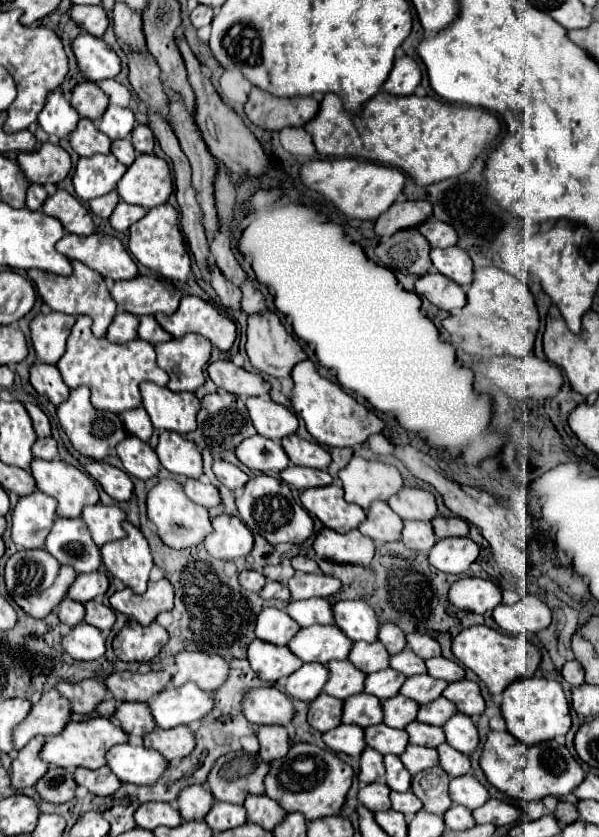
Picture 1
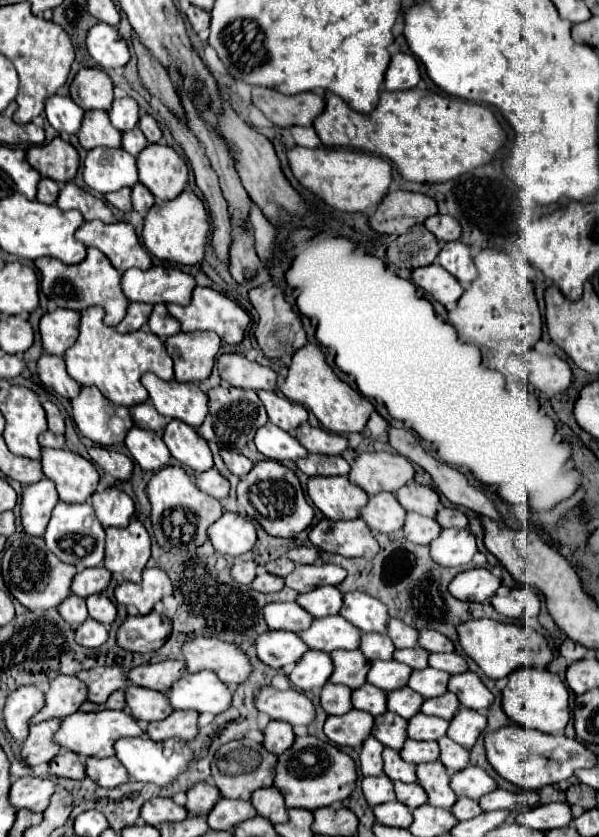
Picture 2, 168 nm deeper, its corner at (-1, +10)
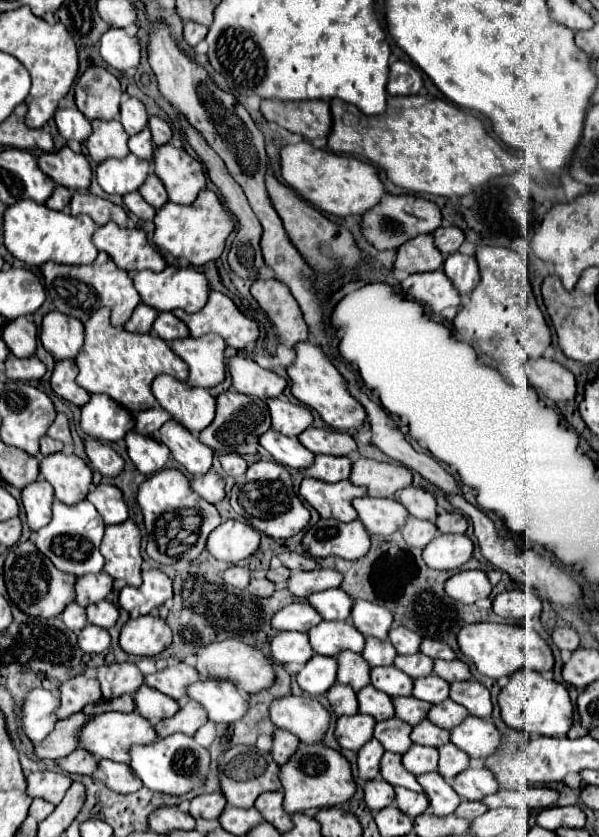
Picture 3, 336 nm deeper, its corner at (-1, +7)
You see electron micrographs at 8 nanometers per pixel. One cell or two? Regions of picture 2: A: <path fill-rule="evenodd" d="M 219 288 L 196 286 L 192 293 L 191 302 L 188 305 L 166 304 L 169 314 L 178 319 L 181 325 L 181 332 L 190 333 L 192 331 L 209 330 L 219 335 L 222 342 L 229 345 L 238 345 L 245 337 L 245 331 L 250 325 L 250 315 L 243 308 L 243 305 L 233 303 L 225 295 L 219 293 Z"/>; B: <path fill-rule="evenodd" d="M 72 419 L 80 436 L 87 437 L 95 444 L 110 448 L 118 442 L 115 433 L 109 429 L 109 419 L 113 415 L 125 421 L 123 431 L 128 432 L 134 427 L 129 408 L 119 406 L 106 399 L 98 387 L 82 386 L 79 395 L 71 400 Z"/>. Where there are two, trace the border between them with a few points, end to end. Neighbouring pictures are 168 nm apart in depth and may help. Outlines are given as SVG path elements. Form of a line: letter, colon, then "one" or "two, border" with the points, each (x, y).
A: one
B: one

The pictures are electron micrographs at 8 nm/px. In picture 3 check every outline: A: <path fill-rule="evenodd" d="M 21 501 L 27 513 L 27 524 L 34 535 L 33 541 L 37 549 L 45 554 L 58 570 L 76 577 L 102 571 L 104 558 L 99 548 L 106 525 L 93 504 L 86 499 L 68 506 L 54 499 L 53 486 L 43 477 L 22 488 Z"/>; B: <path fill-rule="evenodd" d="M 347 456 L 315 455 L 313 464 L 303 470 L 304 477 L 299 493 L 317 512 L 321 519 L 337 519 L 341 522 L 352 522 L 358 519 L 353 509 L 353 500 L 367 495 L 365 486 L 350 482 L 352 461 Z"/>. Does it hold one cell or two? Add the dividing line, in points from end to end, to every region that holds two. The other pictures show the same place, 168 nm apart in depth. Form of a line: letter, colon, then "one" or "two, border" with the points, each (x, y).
A: two, border (54, 499), (51, 503), (51, 517), (49, 521), (33, 534)
B: two, border (304, 475), (328, 482), (347, 479)

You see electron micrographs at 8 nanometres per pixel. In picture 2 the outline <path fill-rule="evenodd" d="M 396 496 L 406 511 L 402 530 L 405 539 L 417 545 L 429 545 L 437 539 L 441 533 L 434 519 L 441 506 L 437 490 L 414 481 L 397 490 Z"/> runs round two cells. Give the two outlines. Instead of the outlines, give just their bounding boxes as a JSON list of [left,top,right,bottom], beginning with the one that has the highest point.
[[396,481,441,518],[402,512,441,545]]

